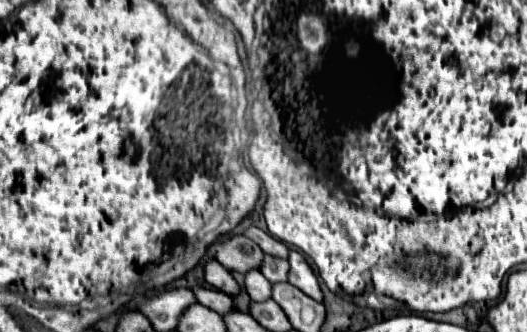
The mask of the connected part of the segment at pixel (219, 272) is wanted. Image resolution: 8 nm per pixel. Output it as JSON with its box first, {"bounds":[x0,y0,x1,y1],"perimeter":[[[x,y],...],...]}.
{"bounds":[203,260,239,294],"perimeter":[[[207,260],[203,266],[203,272],[205,272],[207,284],[211,284],[213,288],[217,288],[221,292],[229,292],[229,294],[239,292],[239,284],[233,280],[229,270],[223,268],[217,260]]]}

